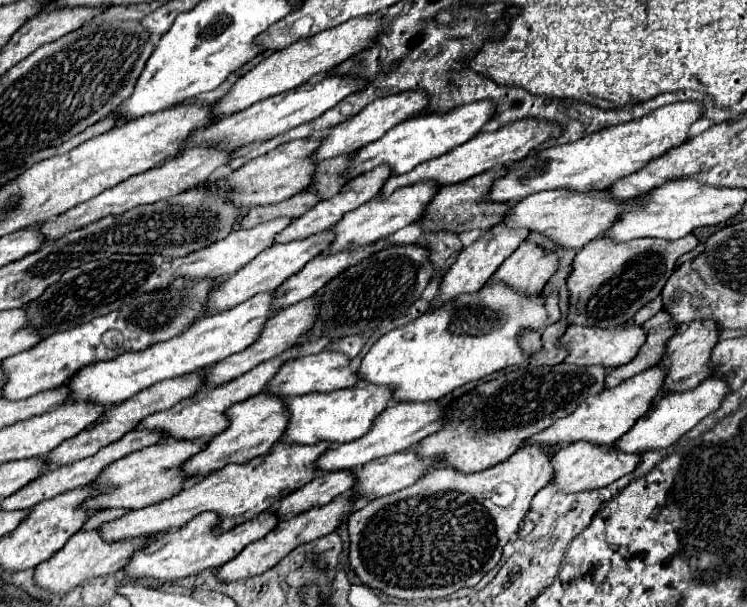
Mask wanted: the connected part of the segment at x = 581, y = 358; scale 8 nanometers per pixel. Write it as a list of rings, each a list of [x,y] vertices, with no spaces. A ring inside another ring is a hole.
[[[619,324],[619,326],[611,326],[611,328],[569,326],[569,330],[561,338],[561,342],[569,348],[569,356],[565,360],[567,364],[575,364],[575,366],[601,364],[605,368],[617,368],[637,356],[637,352],[645,344],[645,338],[647,338],[647,332],[643,330],[643,326],[637,326],[637,324]]]

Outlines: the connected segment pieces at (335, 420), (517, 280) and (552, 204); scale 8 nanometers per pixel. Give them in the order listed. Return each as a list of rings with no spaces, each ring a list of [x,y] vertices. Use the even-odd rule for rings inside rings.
[[[363,382],[361,386],[353,386],[347,390],[311,392],[305,396],[295,396],[287,400],[291,420],[285,434],[295,444],[317,444],[323,440],[331,444],[345,444],[365,436],[391,400],[393,400],[391,386],[377,386],[369,382]]]
[[[521,242],[521,246],[501,264],[491,282],[505,282],[515,290],[539,292],[559,266],[559,256],[543,250],[535,242]]]
[[[549,190],[549,192],[537,192],[533,196],[527,196],[521,202],[515,202],[513,212],[505,216],[503,224],[509,228],[529,228],[539,230],[541,234],[549,236],[551,240],[569,246],[569,248],[583,248],[587,242],[599,238],[605,230],[609,230],[611,224],[615,224],[625,208],[625,200],[609,196],[605,190],[595,192],[581,192],[573,194],[571,190]],[[595,222],[595,228],[593,228]]]

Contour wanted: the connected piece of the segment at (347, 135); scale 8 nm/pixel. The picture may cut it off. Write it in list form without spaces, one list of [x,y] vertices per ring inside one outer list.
[[[399,92],[399,94],[393,94],[393,96],[385,96],[385,98],[377,98],[375,102],[367,104],[365,110],[361,110],[357,116],[345,120],[343,124],[335,126],[333,130],[329,130],[325,134],[325,140],[321,144],[321,148],[315,152],[315,160],[327,160],[327,158],[335,158],[339,154],[349,154],[349,152],[355,152],[375,140],[379,140],[389,128],[417,116],[417,114],[423,114],[429,106],[429,98],[425,96],[425,92]]]

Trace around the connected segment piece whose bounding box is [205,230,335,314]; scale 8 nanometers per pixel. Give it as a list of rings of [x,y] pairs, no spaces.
[[[325,230],[325,232],[319,232],[319,234],[303,238],[303,240],[293,240],[293,242],[287,242],[287,244],[273,244],[265,252],[261,252],[261,256],[257,256],[253,262],[249,262],[245,268],[241,268],[241,272],[233,274],[231,278],[221,280],[215,286],[215,290],[209,296],[205,314],[217,314],[221,310],[229,310],[229,308],[253,298],[257,292],[273,292],[273,290],[277,290],[287,278],[297,274],[309,260],[313,260],[315,256],[325,252],[329,248],[329,244],[333,242],[333,238],[335,238],[333,232]]]

